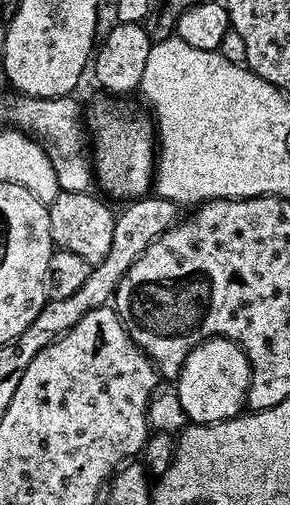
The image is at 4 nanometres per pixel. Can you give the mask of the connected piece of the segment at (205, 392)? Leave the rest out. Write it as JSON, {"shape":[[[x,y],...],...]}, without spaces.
{"shape":[[[214,337],[199,344],[186,357],[176,378],[176,392],[187,420],[208,425],[239,416],[247,404],[251,377],[249,359],[236,342]]]}

